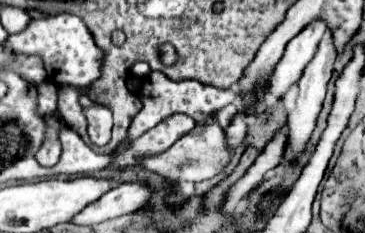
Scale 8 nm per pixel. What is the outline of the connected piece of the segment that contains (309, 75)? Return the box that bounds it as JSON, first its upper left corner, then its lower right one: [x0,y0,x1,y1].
[284,31,336,159]

